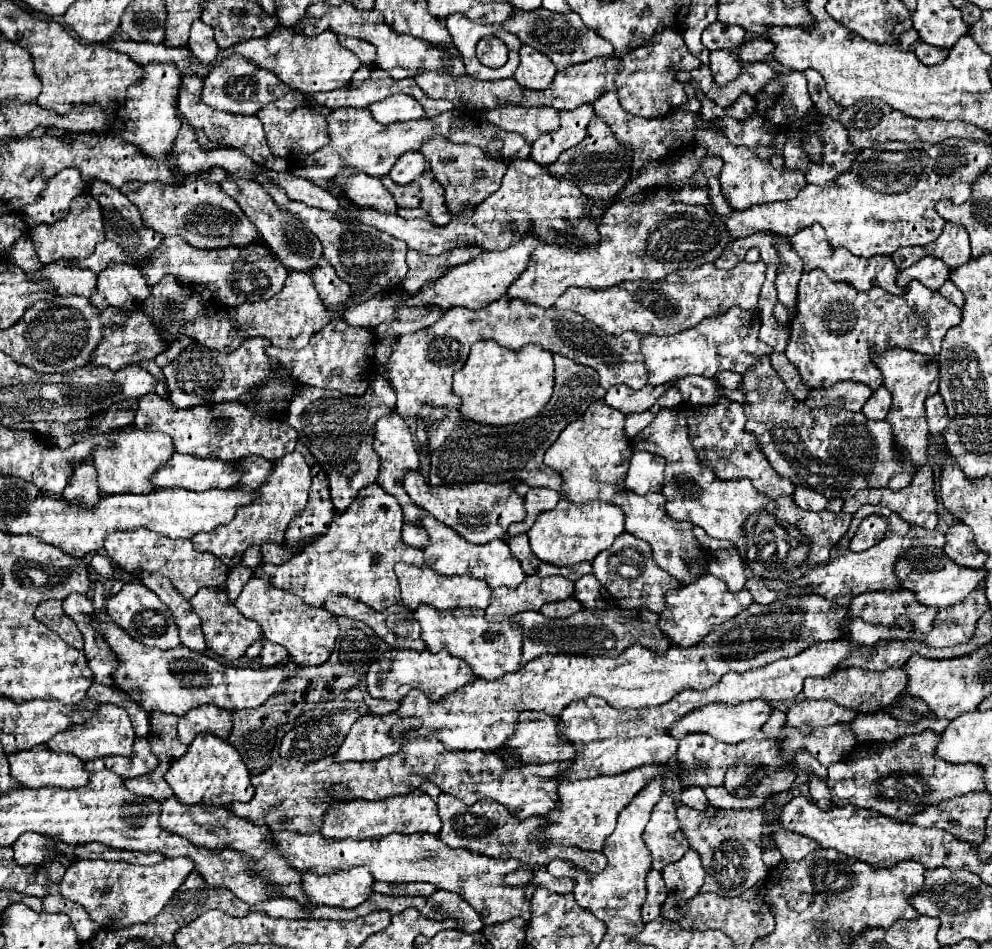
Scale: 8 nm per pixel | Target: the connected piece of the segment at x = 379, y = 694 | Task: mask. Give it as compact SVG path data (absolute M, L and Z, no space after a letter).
M391 649L385 655L381 655L375 663L371 663L365 681L367 691L375 699L385 701L401 701L411 689L421 689L429 699L439 701L451 693L455 693L459 687L467 685L475 675L471 673L471 667L465 661L459 661L457 657L451 657L447 651L431 653L431 651L399 651Z

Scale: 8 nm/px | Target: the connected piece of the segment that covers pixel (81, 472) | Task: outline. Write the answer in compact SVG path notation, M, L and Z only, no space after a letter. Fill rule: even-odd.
M81 461L73 467L73 475L69 477L67 487L63 489L63 497L69 503L85 503L91 509L95 507L95 503L99 501L99 487L91 461Z

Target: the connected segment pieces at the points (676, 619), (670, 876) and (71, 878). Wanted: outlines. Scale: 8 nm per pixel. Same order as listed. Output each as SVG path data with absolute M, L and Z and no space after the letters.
M707 573L701 575L695 583L685 585L667 595L667 605L659 615L659 627L663 629L663 633L667 633L667 637L671 637L671 643L681 647L693 647L699 641L703 641L703 638L716 626L733 619L735 615L745 611L751 603L753 597L747 589L743 589L741 593L731 593L725 581Z
M689 849L679 861L667 865L663 871L663 881L669 895L675 895L679 899L693 899L701 885L703 885L703 867L699 861L699 855L695 855L693 849Z
M187 857L167 859L157 865L141 867L129 863L107 863L103 859L75 861L59 881L59 893L85 907L89 917L99 925L133 925L153 919L171 895L183 885L195 863Z

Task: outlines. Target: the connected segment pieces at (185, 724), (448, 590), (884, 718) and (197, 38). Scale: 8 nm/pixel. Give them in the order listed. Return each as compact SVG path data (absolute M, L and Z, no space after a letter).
M215 705L195 707L189 709L183 719L179 719L179 741L191 741L199 733L211 733L215 737L227 739L231 725L231 713L225 709L215 709Z
M397 563L395 573L401 585L401 601L405 607L415 611L419 605L427 603L431 607L439 610L449 610L451 607L475 607L475 609L487 609L489 599L491 599L491 589L487 589L485 581L479 581L475 577L447 577L439 575L431 567L423 565L407 565L407 563Z
M875 711L875 713L859 713L857 719L851 723L851 729L859 741L891 741L905 737L909 734L918 734L923 730L931 730L941 733L950 721L924 718L913 725L905 725L900 721L893 721L887 711Z
M201 19L193 21L193 25L191 25L189 49L191 49L191 53L195 53L195 57L201 65L213 65L217 61L219 47L215 45L211 27L205 25Z

